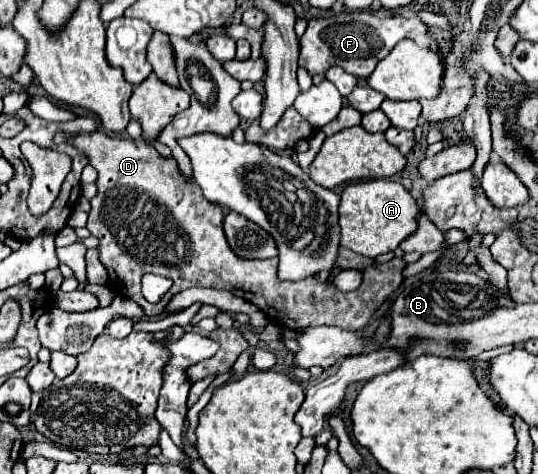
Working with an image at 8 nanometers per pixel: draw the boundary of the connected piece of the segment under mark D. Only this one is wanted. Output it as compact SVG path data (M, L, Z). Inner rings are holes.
M60 132L54 136L54 142L68 142L80 148L80 152L88 156L88 164L96 168L98 194L90 200L92 210L86 228L100 240L100 260L108 268L110 276L108 286L114 294L132 298L148 316L160 314L168 300L184 288L212 286L242 296L268 316L276 316L278 324L292 330L308 326L358 330L368 324L372 312L378 308L378 300L384 300L384 292L394 292L402 284L400 272L406 266L402 258L392 258L386 264L374 264L372 260L366 260L346 248L340 248L338 252L338 266L364 270L364 280L358 290L342 294L332 286L332 282L322 284L318 278L282 282L276 276L276 258L244 260L230 250L222 232L222 208L204 200L196 182L188 182L180 176L176 160L162 158L142 140L118 138L104 132ZM146 272L174 282L156 304L150 304L140 290L142 276Z

